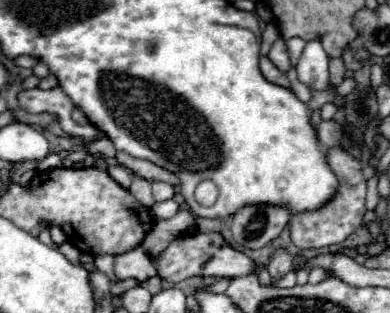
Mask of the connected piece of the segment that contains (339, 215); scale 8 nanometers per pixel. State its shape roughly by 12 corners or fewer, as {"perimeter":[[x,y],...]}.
{"perimeter":[[334,146],[326,162],[336,194],[290,218],[298,248],[344,242],[362,226],[366,178],[358,158]]}

